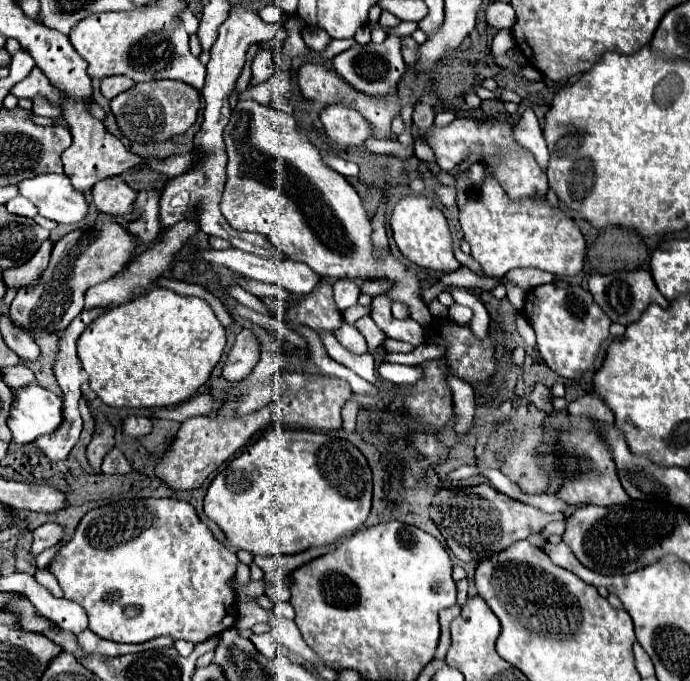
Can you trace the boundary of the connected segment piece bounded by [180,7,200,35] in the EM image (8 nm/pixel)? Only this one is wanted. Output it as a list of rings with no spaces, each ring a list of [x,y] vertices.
[[[187,7],[180,15],[180,18],[185,26],[188,34],[194,34],[199,28],[200,21]]]

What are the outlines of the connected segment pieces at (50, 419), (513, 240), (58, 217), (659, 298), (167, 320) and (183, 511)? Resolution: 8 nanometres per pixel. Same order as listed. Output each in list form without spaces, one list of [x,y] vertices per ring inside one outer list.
[[[28,384],[12,390],[12,412],[8,428],[12,430],[12,442],[30,444],[38,436],[54,432],[62,422],[62,400],[50,390],[38,384]]]
[[[486,176],[482,188],[468,198],[460,210],[460,224],[472,258],[480,262],[488,276],[502,278],[512,268],[530,266],[568,278],[584,268],[586,242],[576,222],[560,208],[552,208],[546,198],[510,200],[494,178]]]
[[[40,174],[20,182],[18,190],[32,200],[40,216],[58,224],[80,222],[88,214],[86,196],[70,184],[66,174]]]
[[[636,270],[636,272],[614,272],[608,276],[602,274],[592,274],[590,276],[590,292],[596,300],[596,304],[600,304],[600,308],[604,310],[604,314],[608,314],[608,318],[612,322],[620,322],[624,326],[636,322],[640,318],[640,314],[650,306],[650,304],[658,304],[662,308],[668,308],[670,302],[660,294],[660,290],[656,288],[652,276],[648,270]]]
[[[150,290],[98,316],[76,342],[90,388],[112,408],[164,408],[188,400],[210,376],[226,346],[224,326],[206,300]]]
[[[146,498],[146,500],[120,500],[120,502],[110,502],[104,506],[98,506],[94,510],[90,510],[82,522],[78,524],[74,536],[64,542],[60,546],[60,550],[56,552],[56,556],[50,560],[48,570],[56,576],[60,588],[64,590],[64,598],[72,600],[76,604],[80,604],[86,614],[88,614],[88,628],[98,634],[100,638],[112,640],[112,642],[126,642],[126,644],[142,644],[146,640],[158,638],[158,636],[172,636],[176,640],[186,640],[192,644],[200,644],[204,640],[208,640],[210,636],[218,636],[224,630],[232,628],[238,620],[238,610],[234,604],[234,592],[228,586],[228,580],[234,578],[236,574],[236,552],[228,550],[224,544],[220,544],[212,532],[208,530],[208,526],[204,522],[200,522],[200,518],[196,516],[196,510],[182,500],[174,500],[174,498]]]

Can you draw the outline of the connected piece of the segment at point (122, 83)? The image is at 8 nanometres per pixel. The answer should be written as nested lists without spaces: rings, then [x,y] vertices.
[[[110,76],[102,80],[102,94],[112,100],[114,96],[118,96],[120,92],[126,92],[128,88],[134,86],[134,80],[128,76]]]

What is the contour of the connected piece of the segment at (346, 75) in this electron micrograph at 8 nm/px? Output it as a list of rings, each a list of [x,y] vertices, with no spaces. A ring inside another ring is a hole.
[[[388,36],[382,44],[374,44],[374,42],[370,42],[366,46],[356,44],[354,48],[334,56],[332,66],[348,84],[352,84],[354,88],[358,88],[366,94],[374,94],[374,96],[394,94],[396,84],[400,82],[400,76],[404,76],[404,72],[406,72],[406,64],[400,54],[400,38],[398,36]]]

